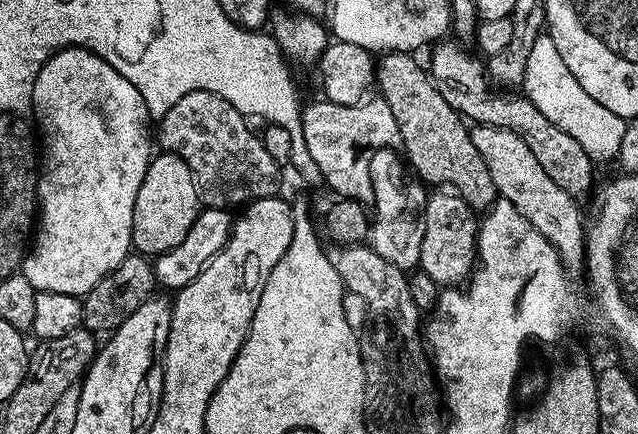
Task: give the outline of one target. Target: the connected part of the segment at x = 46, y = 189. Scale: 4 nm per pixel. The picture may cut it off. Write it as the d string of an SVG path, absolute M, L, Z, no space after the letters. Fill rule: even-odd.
M63 47L60 51L46 61L43 69L35 77L33 86L33 101L31 111L37 114L36 126L39 128L39 135L42 140L49 139L49 163L42 162L39 167L39 182L37 184L37 197L39 200L39 222L35 227L35 242L28 248L23 260L23 274L31 285L38 291L50 291L51 293L67 293L84 297L95 284L111 269L118 267L126 255L130 254L133 242L133 210L135 209L135 197L139 197L139 185L143 185L143 177L149 168L151 150L149 151L149 139L151 143L151 116L143 97L139 97L139 89L123 77L103 57L99 57L94 51L88 51L82 47Z

